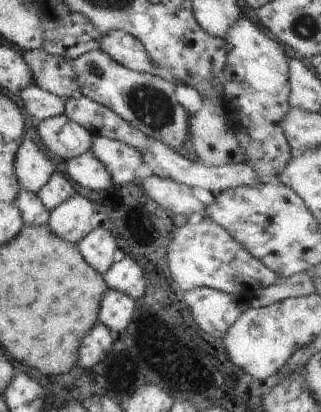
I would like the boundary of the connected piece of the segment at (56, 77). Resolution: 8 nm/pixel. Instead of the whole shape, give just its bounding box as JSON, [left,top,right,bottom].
[23,48,82,100]

